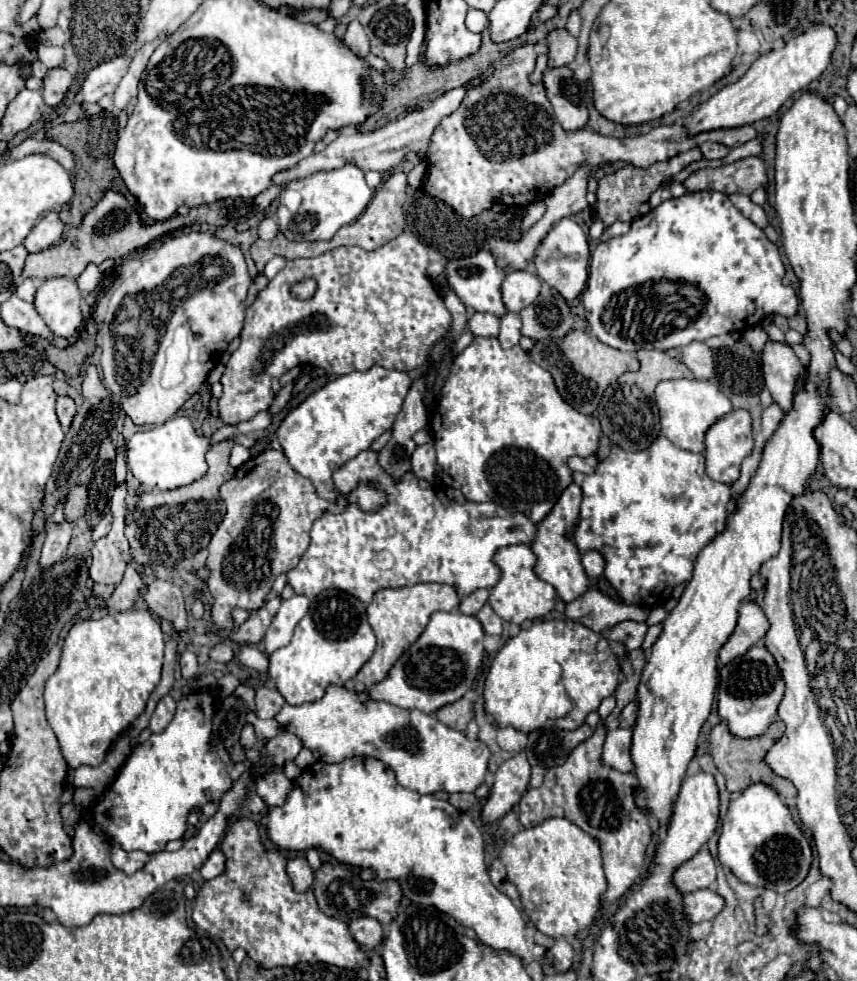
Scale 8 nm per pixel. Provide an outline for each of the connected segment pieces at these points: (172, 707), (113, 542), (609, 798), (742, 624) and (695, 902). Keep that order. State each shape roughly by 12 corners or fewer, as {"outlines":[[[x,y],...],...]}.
{"outlines":[[[162,697],[148,729],[164,731],[176,713],[176,701]],[[126,485],[112,495],[112,529],[92,549],[94,583],[120,583],[124,537]],[[606,725],[542,787],[520,823],[566,817],[600,841],[602,907],[640,877],[652,839],[634,773],[602,763]],[[758,603],[740,605],[738,625],[720,649],[726,665],[766,637],[770,627]],[[712,889],[684,897],[688,921],[714,919],[724,909],[724,897]]]}

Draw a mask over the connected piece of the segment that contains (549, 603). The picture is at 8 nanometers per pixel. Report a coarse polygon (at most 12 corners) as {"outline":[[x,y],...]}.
{"outline":[[530,545],[494,555],[502,571],[488,603],[508,623],[548,615],[556,589]]}

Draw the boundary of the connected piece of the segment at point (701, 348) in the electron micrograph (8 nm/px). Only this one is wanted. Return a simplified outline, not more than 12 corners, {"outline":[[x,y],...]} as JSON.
{"outline":[[706,343],[668,351],[698,381],[714,379],[714,355]]}

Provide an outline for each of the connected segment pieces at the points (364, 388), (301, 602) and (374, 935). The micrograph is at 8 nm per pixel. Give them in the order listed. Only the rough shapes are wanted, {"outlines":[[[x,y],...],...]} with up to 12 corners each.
{"outlines":[[[374,365],[328,381],[276,431],[328,503],[332,475],[402,409],[412,379]],[[304,595],[282,601],[264,637],[268,653],[290,643],[308,611]],[[372,917],[350,921],[350,933],[364,949],[374,949],[384,937]]]}

